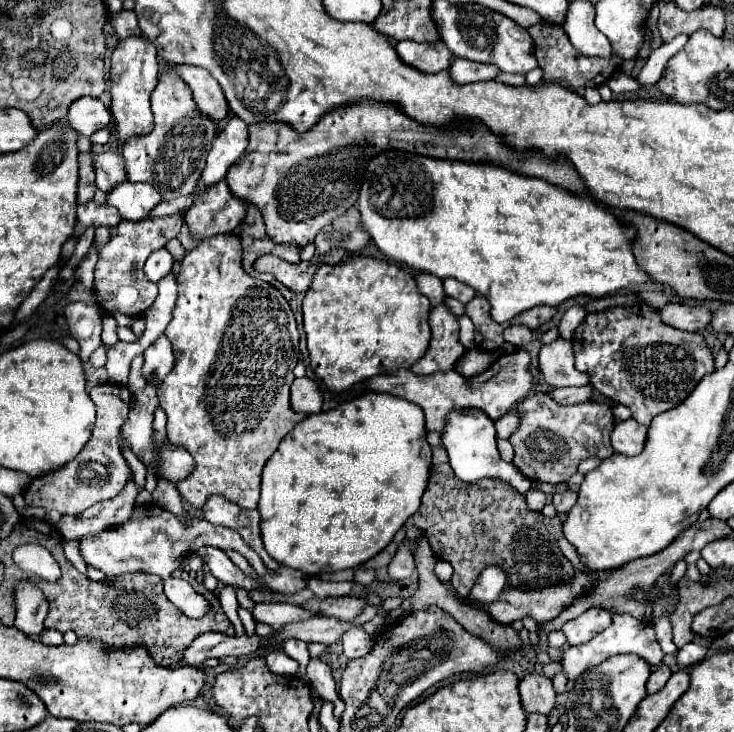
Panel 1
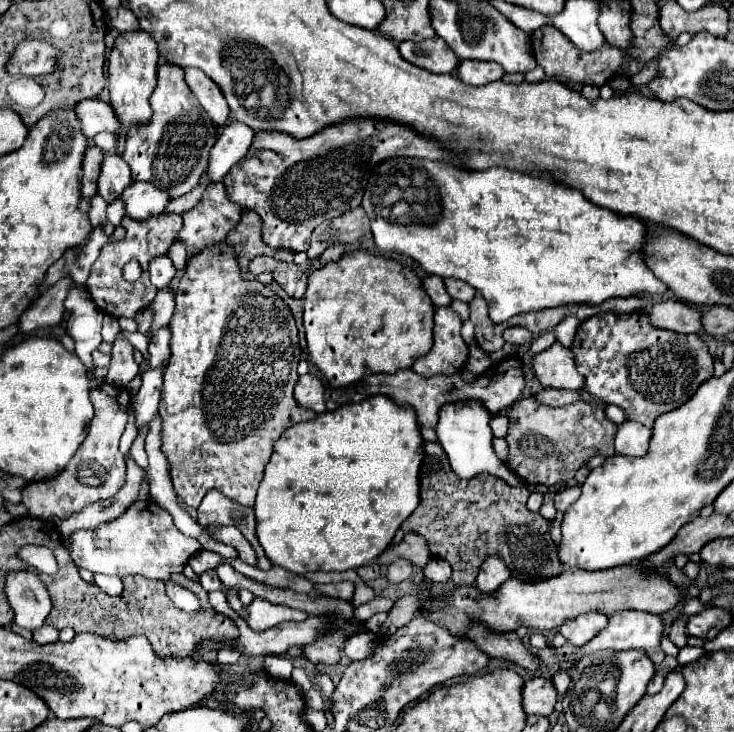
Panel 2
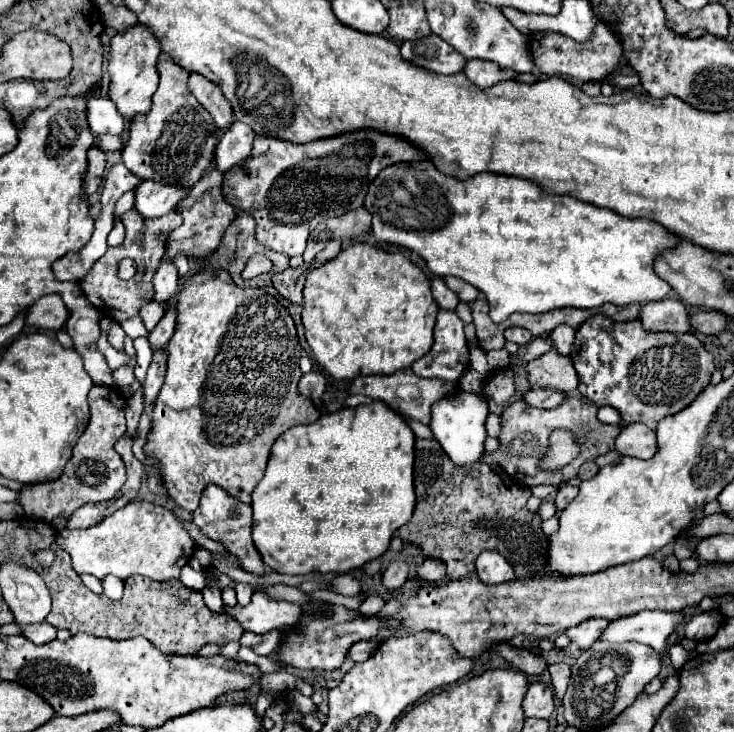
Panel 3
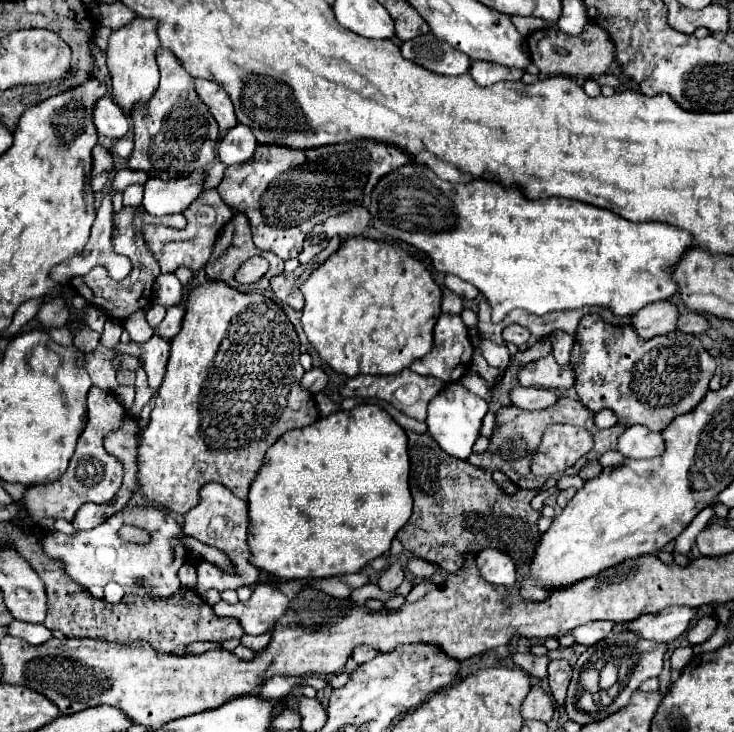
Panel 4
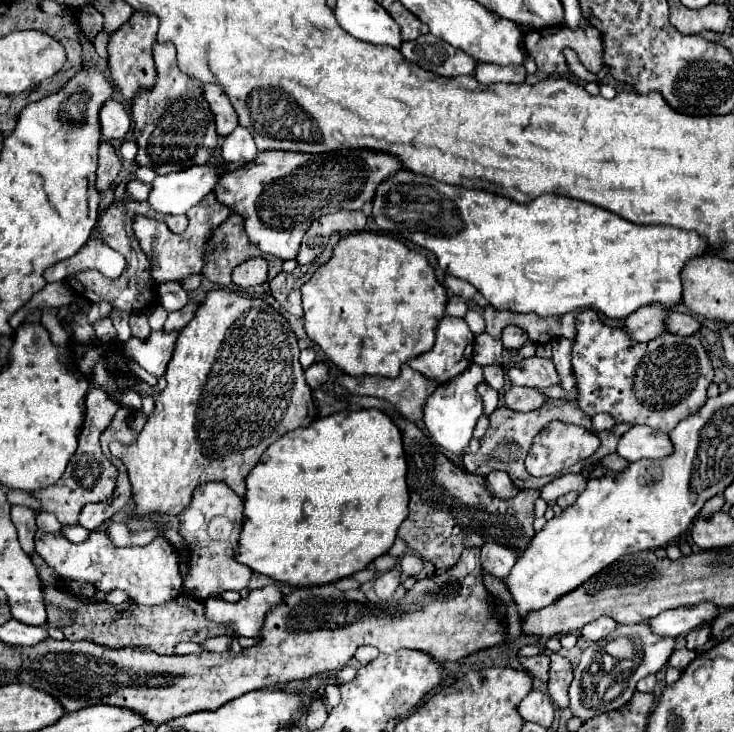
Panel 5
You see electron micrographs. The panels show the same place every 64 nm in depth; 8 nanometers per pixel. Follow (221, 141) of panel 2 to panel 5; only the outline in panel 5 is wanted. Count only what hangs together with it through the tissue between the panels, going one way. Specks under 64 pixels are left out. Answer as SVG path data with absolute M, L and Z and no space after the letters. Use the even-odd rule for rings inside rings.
M238 126L232 134L224 136L222 158L226 164L248 164L256 158L256 154L258 148L252 140L252 134L244 126Z

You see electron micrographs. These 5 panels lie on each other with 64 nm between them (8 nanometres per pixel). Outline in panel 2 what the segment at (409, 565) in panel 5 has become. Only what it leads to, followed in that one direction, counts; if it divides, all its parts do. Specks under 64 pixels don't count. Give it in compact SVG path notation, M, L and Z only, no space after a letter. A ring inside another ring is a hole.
M434 558L434 560L424 568L424 576L426 576L428 580L432 580L432 582L446 582L446 580L450 578L450 574L452 574L450 564L448 564L446 560L438 560L438 558Z

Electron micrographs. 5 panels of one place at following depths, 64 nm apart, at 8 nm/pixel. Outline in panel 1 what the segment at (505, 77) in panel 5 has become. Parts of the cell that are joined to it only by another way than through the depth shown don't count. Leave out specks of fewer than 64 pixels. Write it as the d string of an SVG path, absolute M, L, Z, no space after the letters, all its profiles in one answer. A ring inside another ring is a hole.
M454 58L450 68L450 78L456 84L470 84L470 82L480 82L480 80L492 80L498 76L498 68L490 66L490 64L478 64L478 62L470 62L464 58Z

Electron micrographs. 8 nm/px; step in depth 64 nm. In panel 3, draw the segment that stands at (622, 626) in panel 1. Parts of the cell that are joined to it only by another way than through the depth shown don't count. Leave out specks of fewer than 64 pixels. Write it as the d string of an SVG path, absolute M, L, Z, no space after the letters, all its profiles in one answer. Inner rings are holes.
M642 610L632 616L616 618L602 632L600 640L608 640L610 644L626 644L638 642L650 646L660 658L666 654L666 640L682 622L680 612L648 612Z

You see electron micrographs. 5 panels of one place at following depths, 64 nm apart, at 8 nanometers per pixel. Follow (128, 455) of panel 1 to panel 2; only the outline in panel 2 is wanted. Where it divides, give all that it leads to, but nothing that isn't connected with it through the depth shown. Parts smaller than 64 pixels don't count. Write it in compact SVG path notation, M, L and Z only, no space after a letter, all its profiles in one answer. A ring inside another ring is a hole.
M131 399L131 403L128 407L128 422L126 424L124 433L120 438L119 450L124 456L128 456L130 454L130 446L132 446L132 442L134 442L134 438L136 438L136 425L134 418L134 399Z

